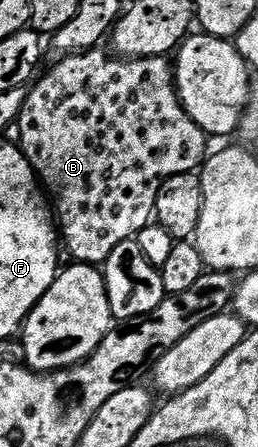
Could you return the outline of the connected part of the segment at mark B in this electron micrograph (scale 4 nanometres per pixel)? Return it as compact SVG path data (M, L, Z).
M82 51L56 61L60 63L48 72L45 70L27 88L18 120L18 146L54 204L67 254L69 251L75 262L93 265L103 265L117 245L135 239L140 230L153 222L160 186L175 175L193 174L210 151L209 136L182 105L176 91L176 72L165 56L129 59L113 57L105 51Z

